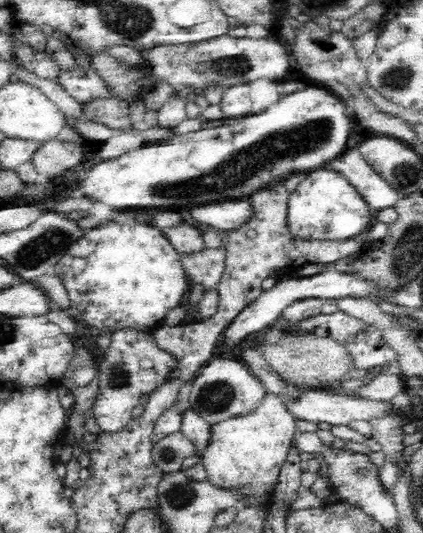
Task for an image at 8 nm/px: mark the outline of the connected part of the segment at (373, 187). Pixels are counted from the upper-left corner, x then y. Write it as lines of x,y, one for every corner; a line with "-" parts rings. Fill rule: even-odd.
348,146
342,154
322,166
342,173
373,212
392,208
398,202
400,194
366,162
361,151
358,152
358,146

